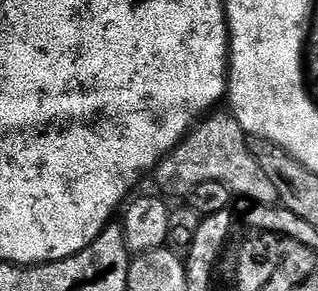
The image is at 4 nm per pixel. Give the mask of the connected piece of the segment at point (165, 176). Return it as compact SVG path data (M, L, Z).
M212 113L200 120L186 138L167 155L156 167L154 178L156 183L165 191L163 194L191 196L202 181L222 181L229 187L233 196L252 199L256 205L279 204L278 189L270 182L270 177L262 173L262 165L248 148L249 136L245 135L242 125L238 125L235 115Z

